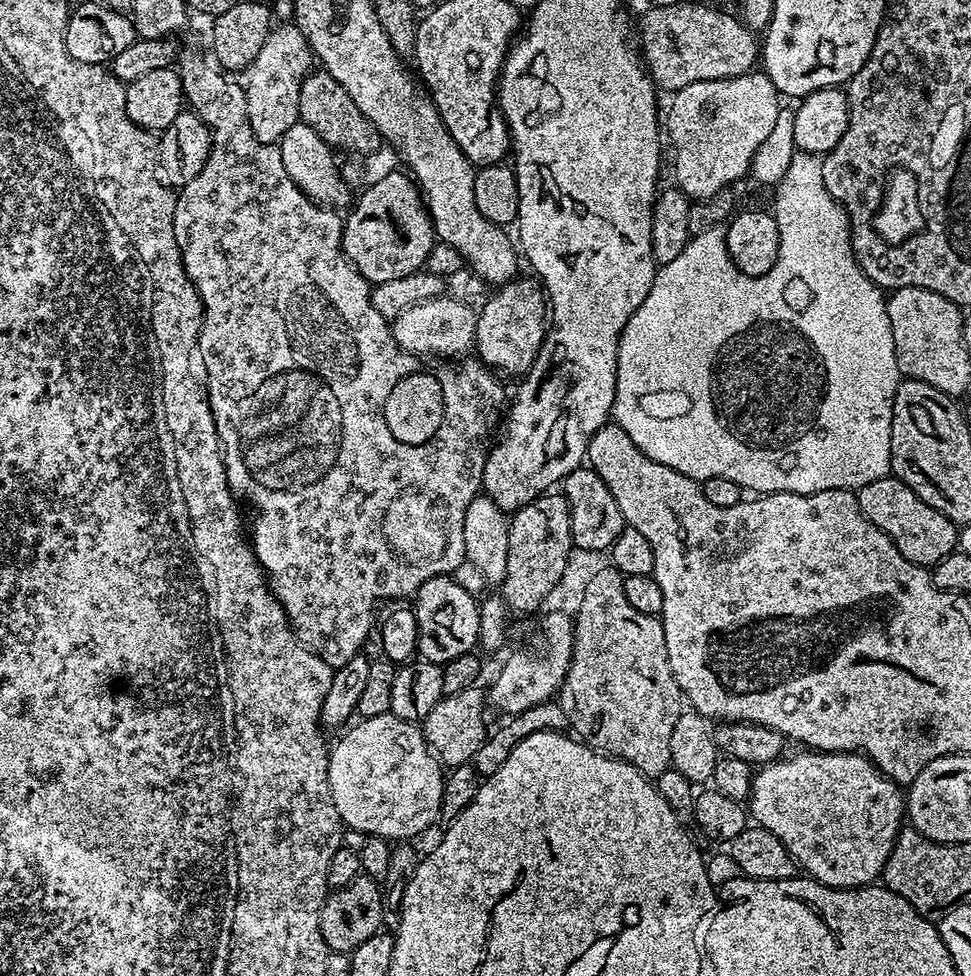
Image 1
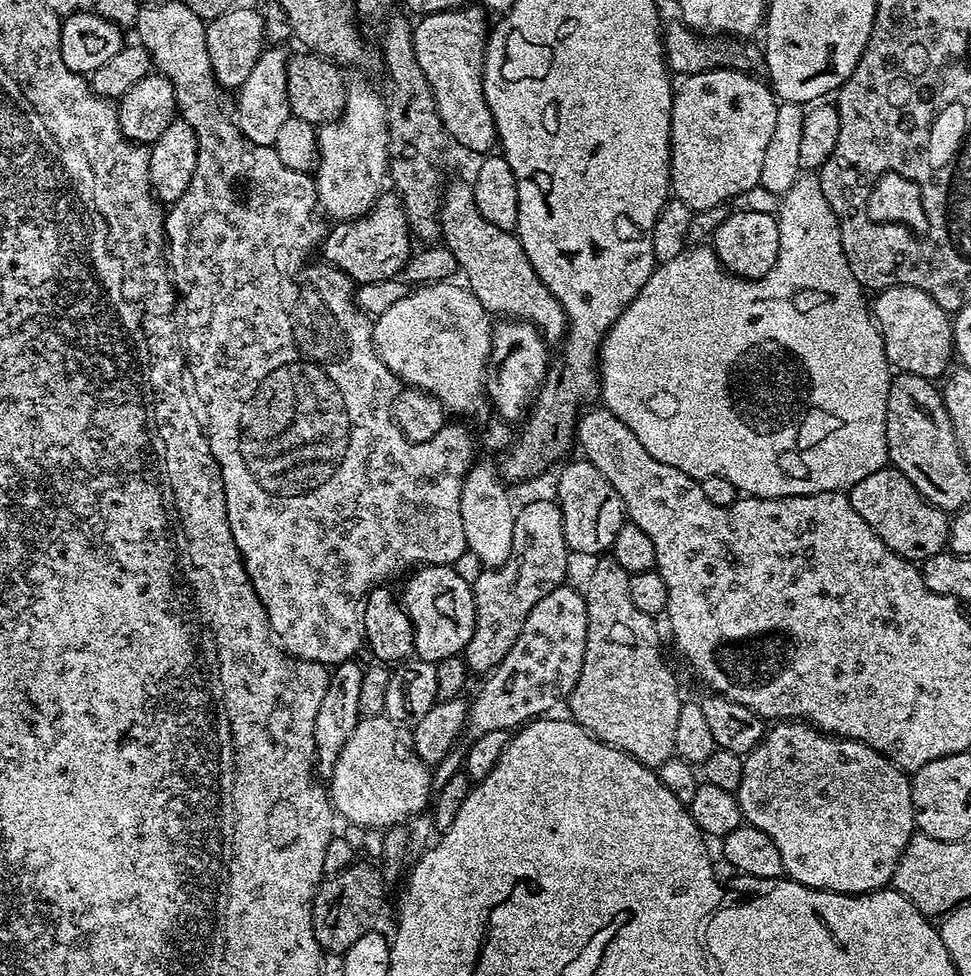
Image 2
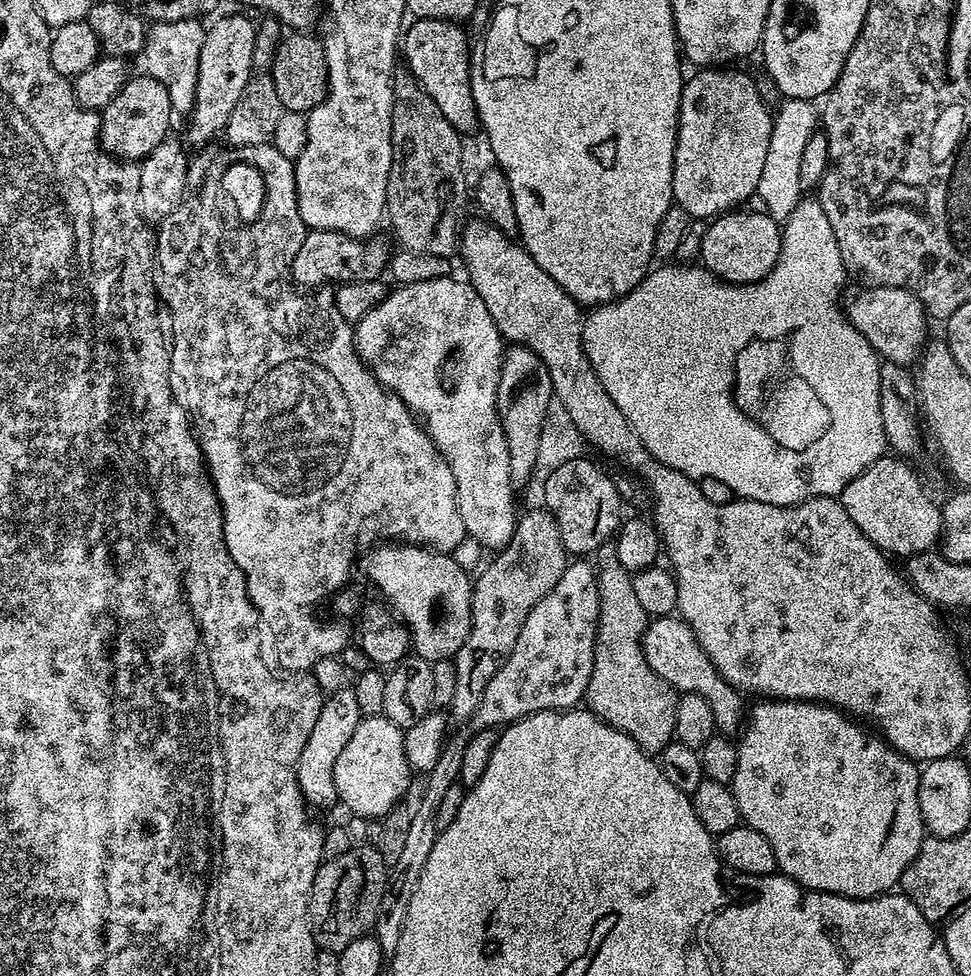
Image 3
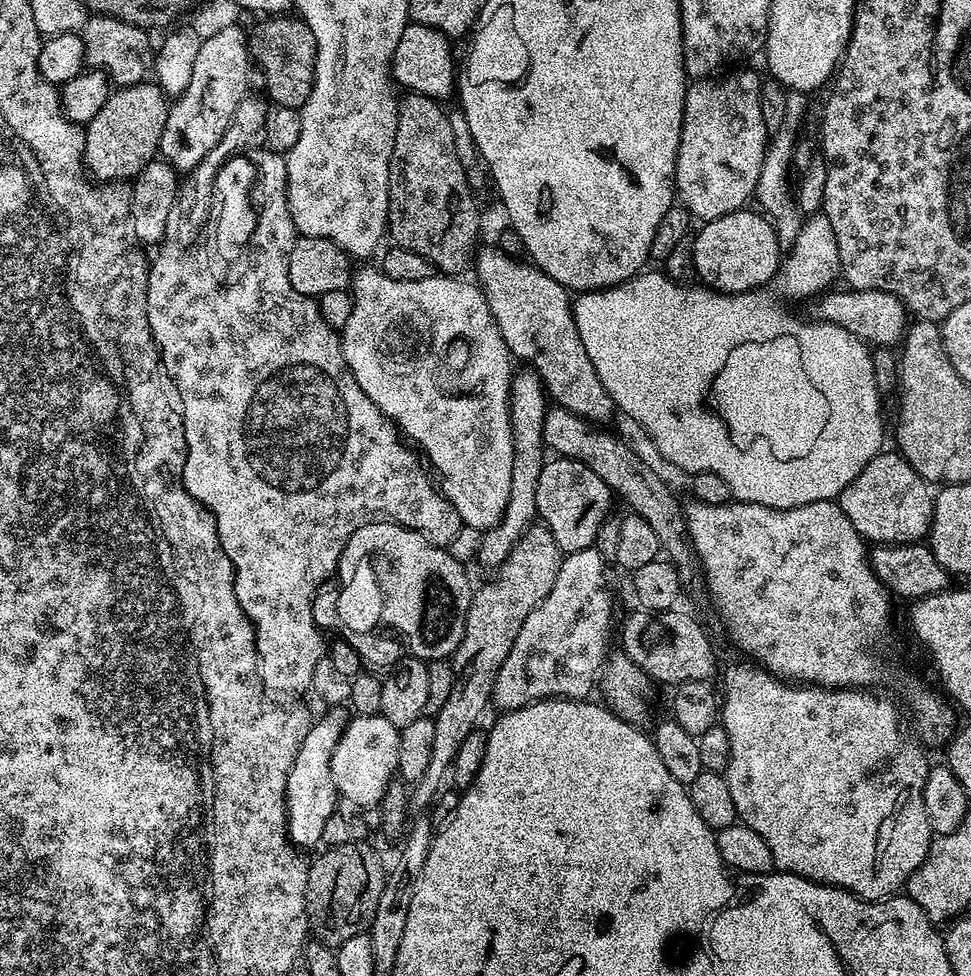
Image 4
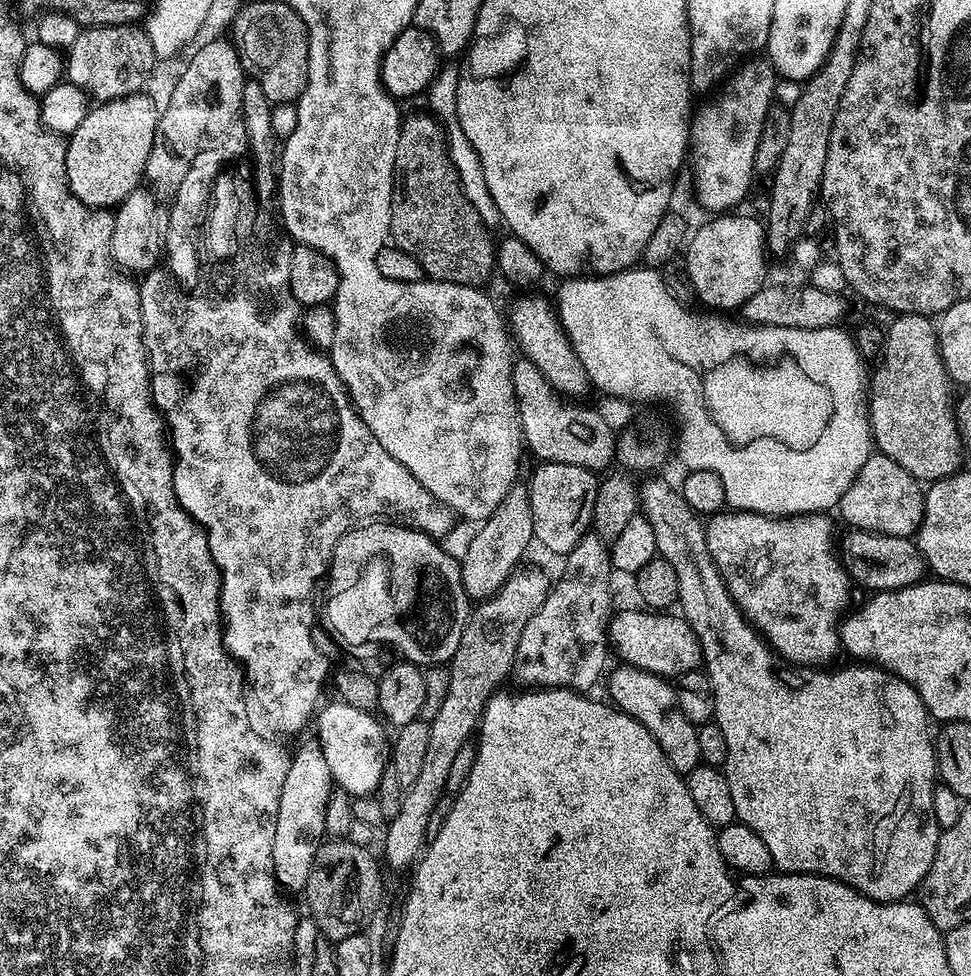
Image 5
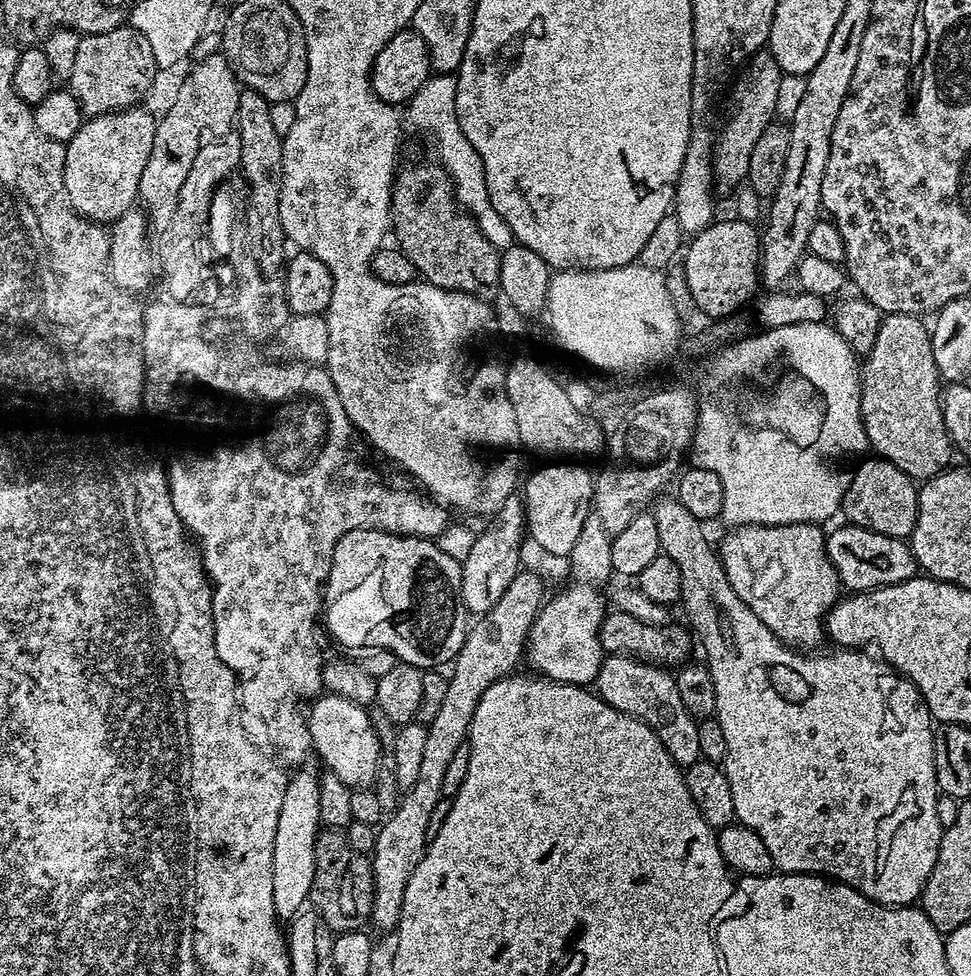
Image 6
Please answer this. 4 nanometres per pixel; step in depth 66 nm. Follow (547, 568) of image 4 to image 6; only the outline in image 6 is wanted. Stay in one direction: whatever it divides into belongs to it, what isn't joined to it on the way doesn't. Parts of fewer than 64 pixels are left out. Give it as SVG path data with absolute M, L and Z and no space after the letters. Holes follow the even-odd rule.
M521 570L516 573L514 582L506 586L506 594L502 594L502 598L494 602L492 609L483 613L477 619L480 621L473 623L468 629L460 653L451 665L453 668L448 676L446 698L442 701L434 722L427 725L428 737L418 778L414 786L407 788L401 795L394 811L387 813L386 819L379 825L376 845L370 854L374 878L374 902L370 920L384 932L391 933L400 923L402 902L406 886L410 882L410 874L414 874L429 843L426 838L426 825L430 823L434 806L438 806L444 796L442 778L446 774L448 763L454 758L458 746L465 744L468 739L474 710L478 710L482 694L486 694L486 690L490 690L494 682L509 675L519 660L521 663L528 641L528 631L540 613L545 599L546 591L544 592L544 584L540 581L539 574Z

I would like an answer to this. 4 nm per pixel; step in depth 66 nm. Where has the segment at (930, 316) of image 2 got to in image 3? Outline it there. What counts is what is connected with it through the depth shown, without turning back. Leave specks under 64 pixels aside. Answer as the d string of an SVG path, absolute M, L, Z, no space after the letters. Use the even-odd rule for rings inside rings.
M882 286L881 288L864 288L853 298L847 301L846 315L850 323L870 342L870 346L876 352L881 361L912 366L919 361L926 341L929 339L929 317L926 315L922 302L910 290L895 288L894 286Z

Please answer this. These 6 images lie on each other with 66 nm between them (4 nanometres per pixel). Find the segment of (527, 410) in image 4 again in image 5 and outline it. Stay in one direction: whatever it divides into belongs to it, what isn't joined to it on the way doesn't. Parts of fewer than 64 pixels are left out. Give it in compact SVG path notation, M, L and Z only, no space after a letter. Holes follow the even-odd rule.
M517 482L514 486L510 486L510 490L506 490L506 498L502 498L502 502L498 502L498 507L494 509L494 514L490 514L480 524L478 535L474 537L466 558L458 561L460 565L460 573L462 574L462 586L466 590L469 601L479 602L493 596L501 586L506 582L506 578L510 578L510 574L516 571L520 560L524 556L524 551L534 544L534 513L530 510L530 494L528 493L527 483Z

